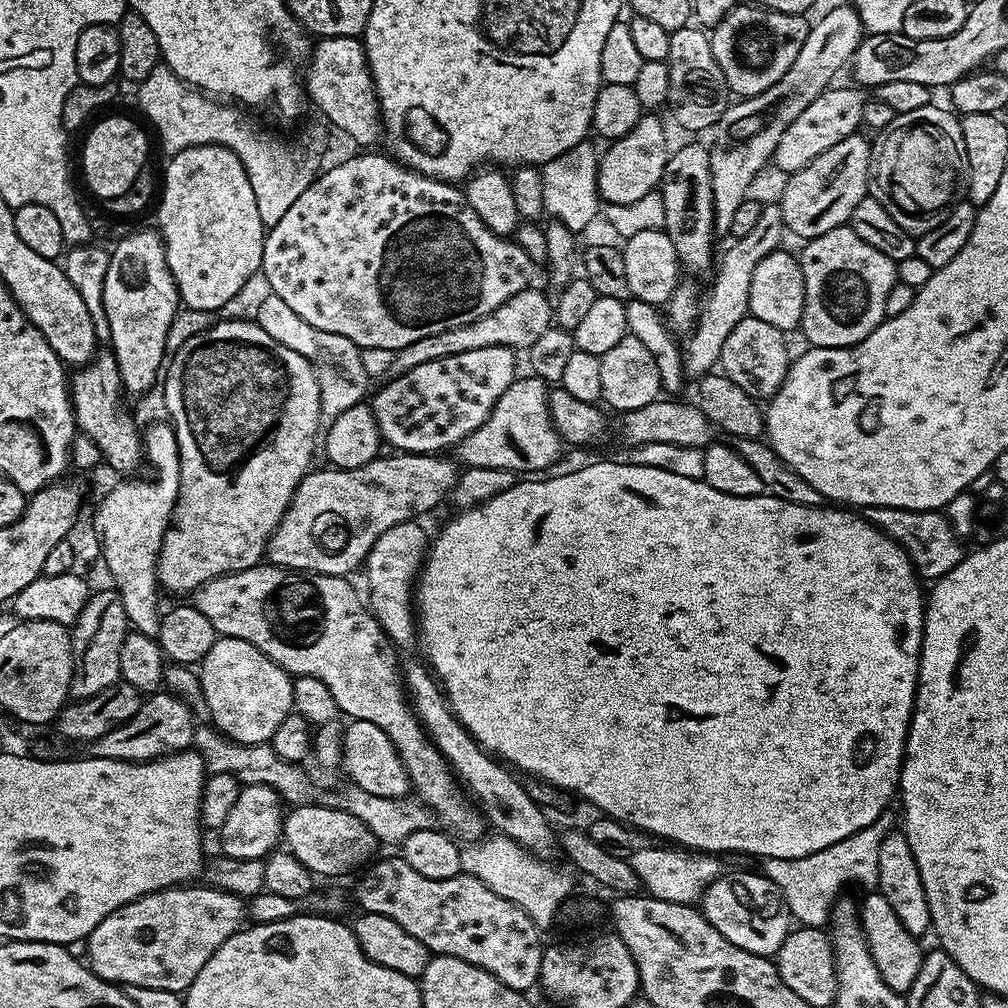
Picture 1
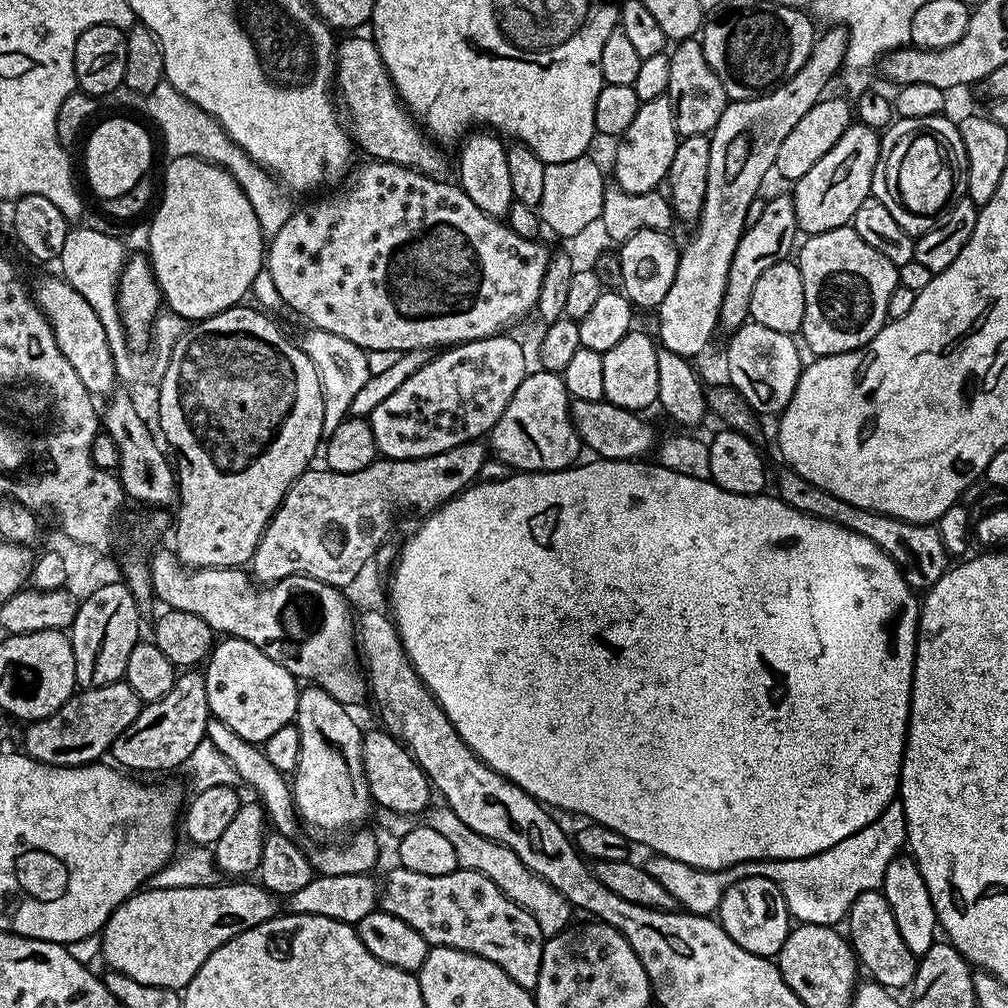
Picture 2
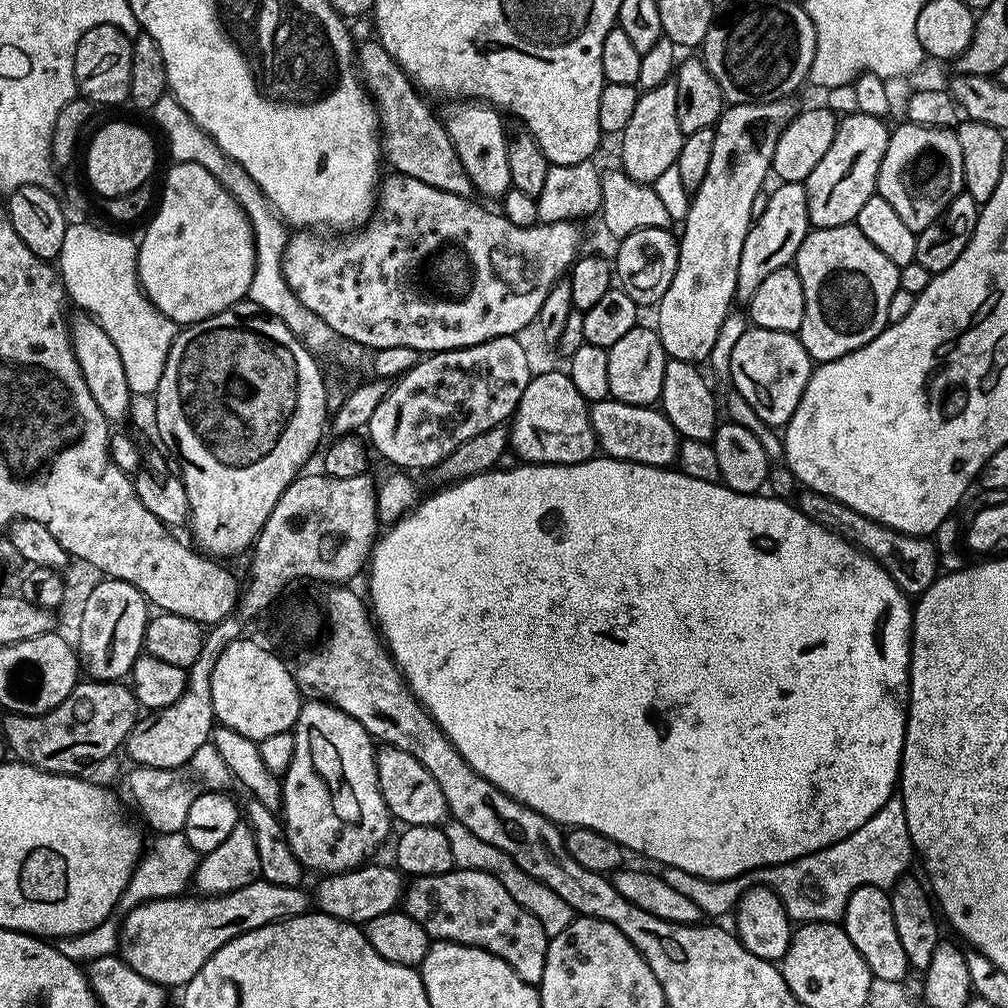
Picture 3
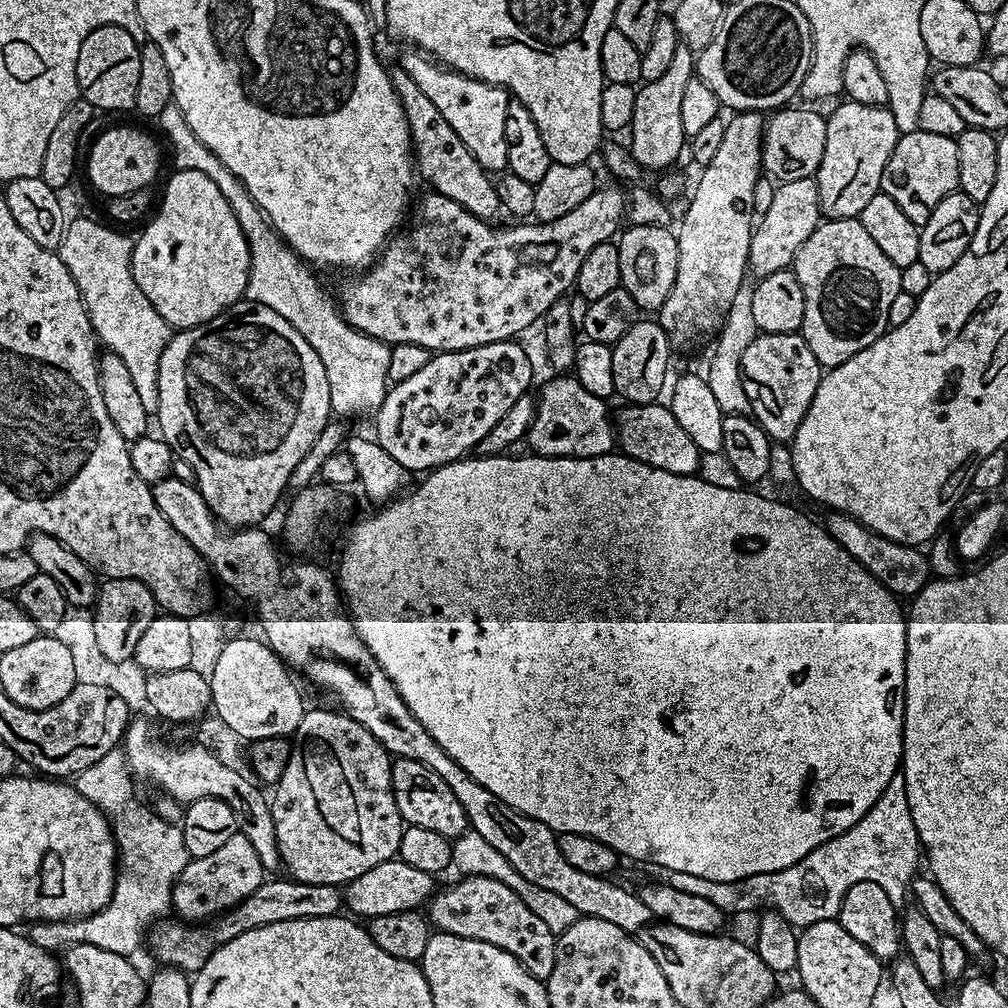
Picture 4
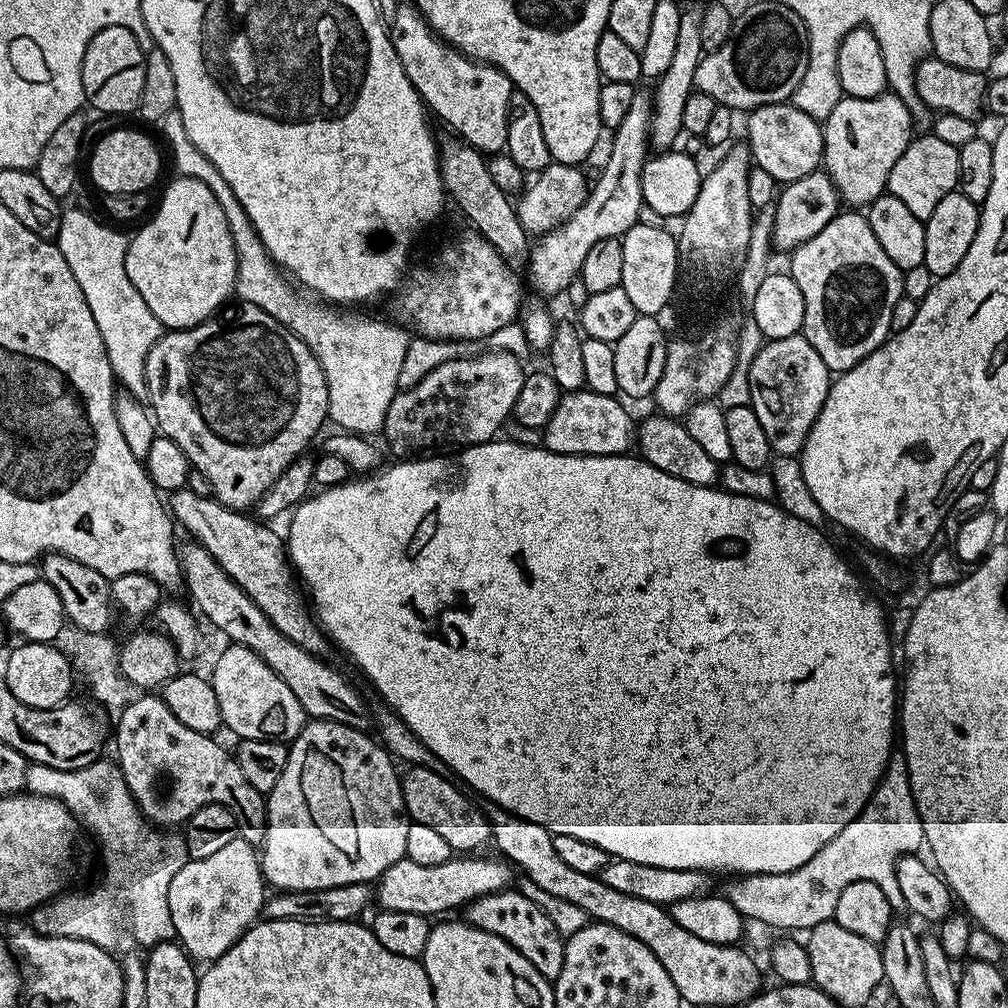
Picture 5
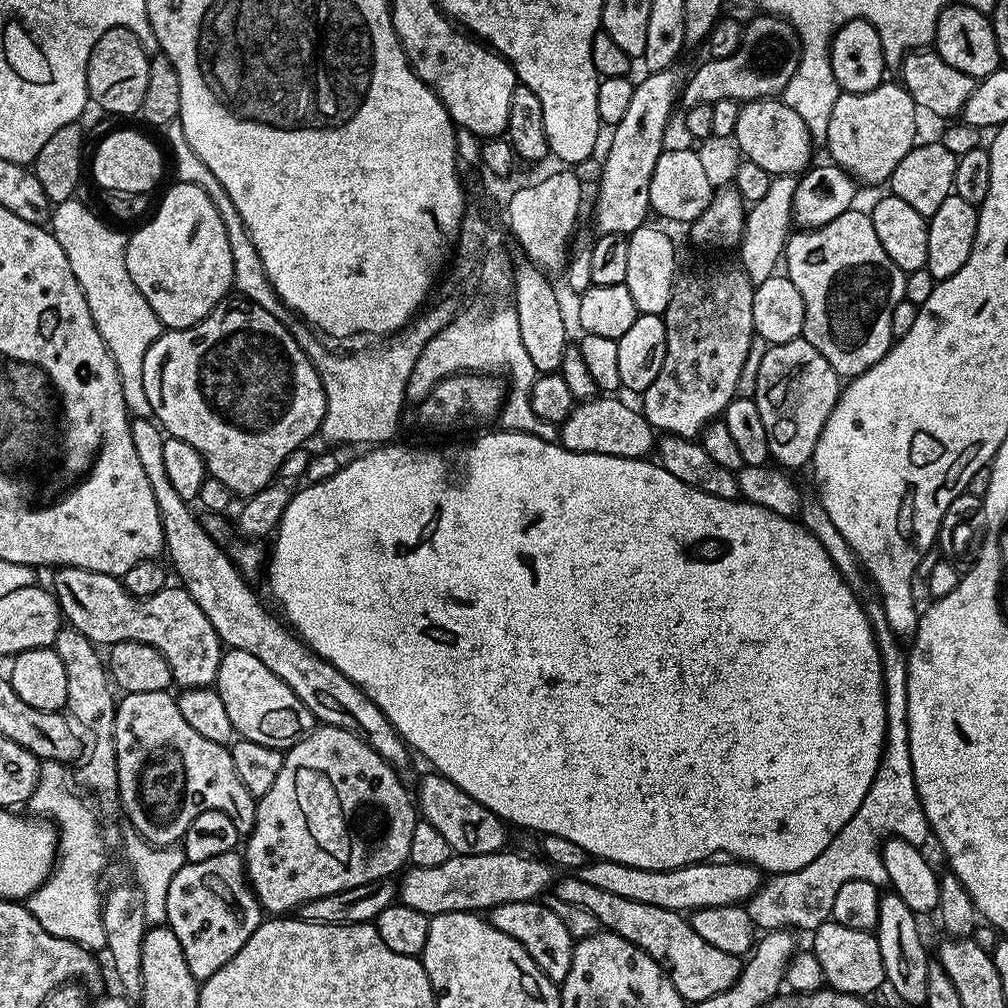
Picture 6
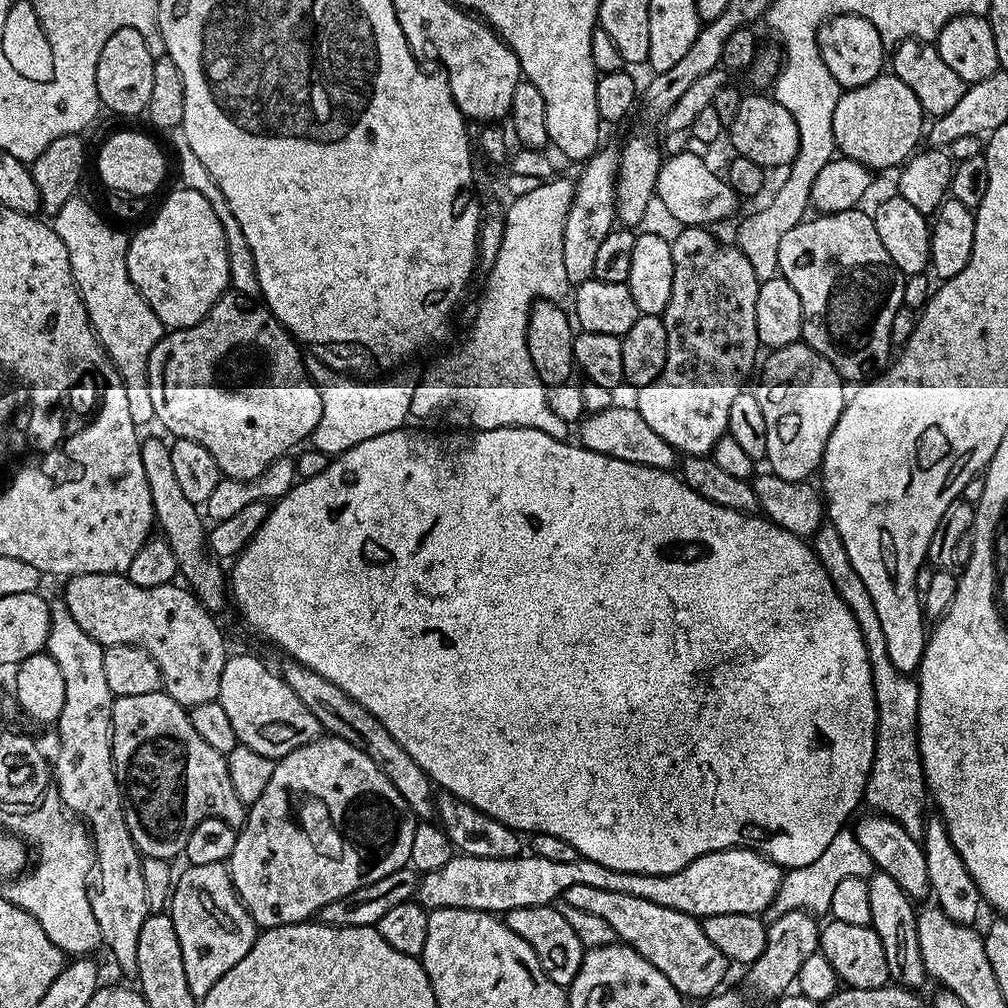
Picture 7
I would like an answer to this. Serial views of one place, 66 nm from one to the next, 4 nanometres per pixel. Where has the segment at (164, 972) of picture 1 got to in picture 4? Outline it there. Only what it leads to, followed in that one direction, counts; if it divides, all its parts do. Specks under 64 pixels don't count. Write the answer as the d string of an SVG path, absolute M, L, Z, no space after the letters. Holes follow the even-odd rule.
M280 878L265 879L264 883L258 886L258 890L254 890L254 894L247 896L229 912L223 913L211 926L193 926L188 922L180 923L172 918L165 919L151 933L150 944L152 940L153 954L164 963L161 965L169 969L194 974L207 962L215 948L225 944L230 938L238 938L238 934L246 930L254 930L258 926L270 926L274 922L290 922L298 918L326 918L335 916L341 911L342 892L337 885L311 884L291 878L276 879Z

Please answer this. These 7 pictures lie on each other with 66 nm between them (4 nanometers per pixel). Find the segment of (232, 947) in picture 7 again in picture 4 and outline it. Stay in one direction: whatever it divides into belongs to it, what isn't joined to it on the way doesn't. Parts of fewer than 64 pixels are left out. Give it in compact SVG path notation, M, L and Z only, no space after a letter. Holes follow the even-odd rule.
M238 830L223 846L218 846L214 854L189 859L182 874L176 879L172 891L172 908L181 921L208 922L229 912L247 896L254 894L254 890L258 890L258 886L264 883L265 879L264 867L250 843L250 838L246 838L244 833Z

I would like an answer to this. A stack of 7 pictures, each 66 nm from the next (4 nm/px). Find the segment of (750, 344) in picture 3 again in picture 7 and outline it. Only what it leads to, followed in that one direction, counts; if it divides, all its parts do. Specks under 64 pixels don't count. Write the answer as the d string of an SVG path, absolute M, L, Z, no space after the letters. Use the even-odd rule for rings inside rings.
M806 343L787 344L767 355L764 369L763 364L759 369L760 385L754 388L766 417L766 464L778 478L804 482L820 467L826 442L846 403L845 385L834 366Z

